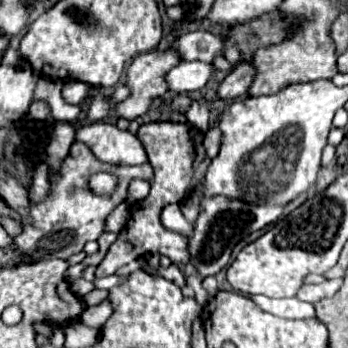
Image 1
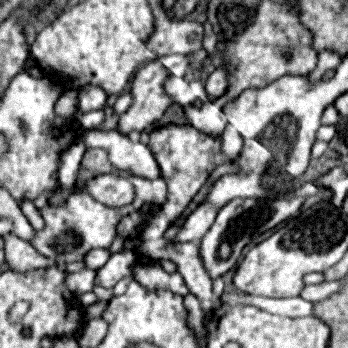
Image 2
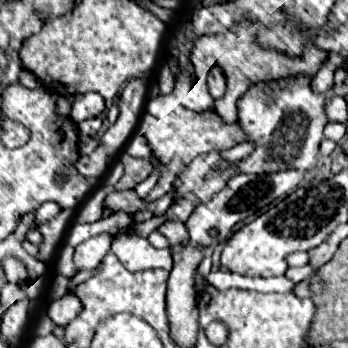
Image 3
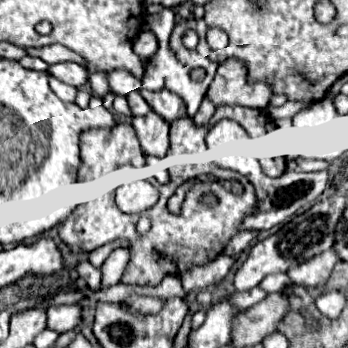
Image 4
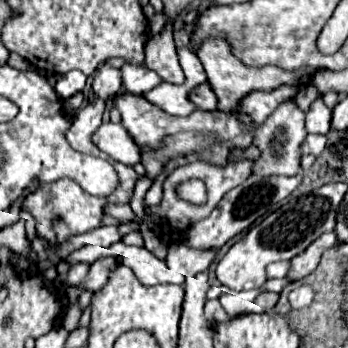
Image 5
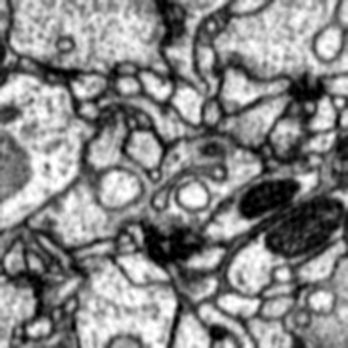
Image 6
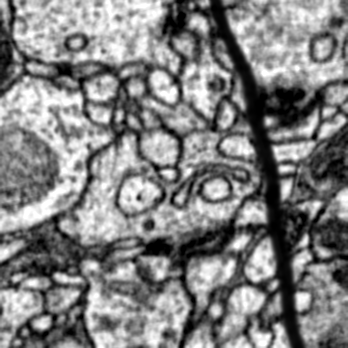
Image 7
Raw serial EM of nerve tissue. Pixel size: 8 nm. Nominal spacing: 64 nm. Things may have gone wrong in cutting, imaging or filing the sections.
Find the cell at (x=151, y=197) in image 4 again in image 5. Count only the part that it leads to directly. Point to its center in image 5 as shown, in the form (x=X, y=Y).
(x=36, y=143)

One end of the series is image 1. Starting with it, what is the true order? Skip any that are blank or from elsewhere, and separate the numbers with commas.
1, 2, 3, 5, 6, 7, 4

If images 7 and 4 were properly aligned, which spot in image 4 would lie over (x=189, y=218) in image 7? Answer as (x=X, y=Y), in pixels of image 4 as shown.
(x=184, y=223)

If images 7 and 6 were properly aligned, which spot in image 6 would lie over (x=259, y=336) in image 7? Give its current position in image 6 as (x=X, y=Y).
(x=244, y=345)

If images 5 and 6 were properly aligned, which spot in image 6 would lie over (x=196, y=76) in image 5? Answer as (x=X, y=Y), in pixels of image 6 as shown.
(x=216, y=84)

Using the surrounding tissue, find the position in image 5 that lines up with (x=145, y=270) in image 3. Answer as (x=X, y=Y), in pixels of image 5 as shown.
(x=160, y=286)

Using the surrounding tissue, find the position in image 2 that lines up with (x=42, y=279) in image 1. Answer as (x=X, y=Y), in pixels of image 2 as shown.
(x=52, y=288)

